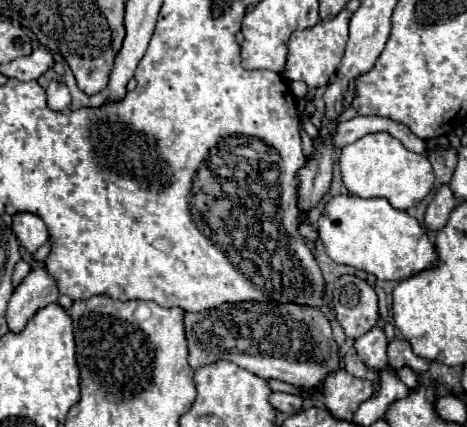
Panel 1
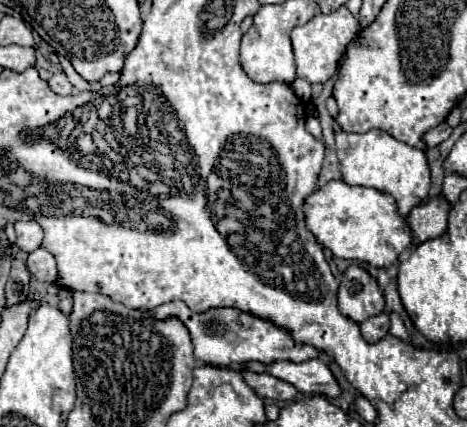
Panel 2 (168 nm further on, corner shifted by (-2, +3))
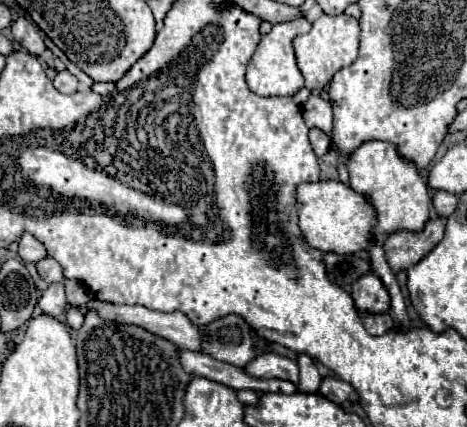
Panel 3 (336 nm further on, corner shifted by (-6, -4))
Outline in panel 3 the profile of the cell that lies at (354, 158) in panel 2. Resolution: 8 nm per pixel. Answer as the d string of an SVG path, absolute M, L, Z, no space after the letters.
M366 141L362 143L346 161L350 173L350 187L358 193L370 195L378 211L376 235L394 233L398 229L422 231L430 217L430 195L428 183L420 175L420 169L412 159L400 155L398 147L386 141Z

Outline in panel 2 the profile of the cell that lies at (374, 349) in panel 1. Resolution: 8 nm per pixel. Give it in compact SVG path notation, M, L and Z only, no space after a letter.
M382 312L382 314L378 314L378 316L372 316L372 318L364 320L364 322L360 324L360 330L362 330L362 336L364 336L366 340L370 340L370 342L380 340L380 338L386 336L388 330L390 330L390 318L388 318L386 312Z

